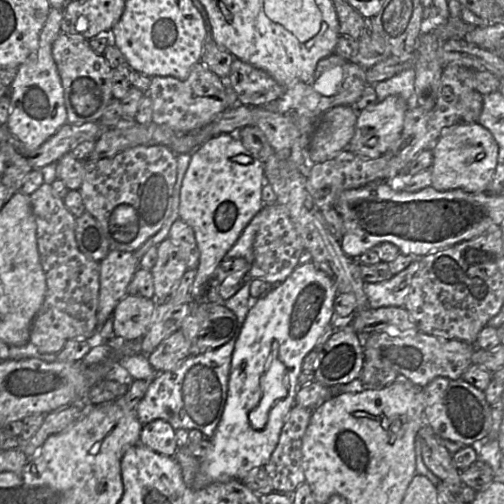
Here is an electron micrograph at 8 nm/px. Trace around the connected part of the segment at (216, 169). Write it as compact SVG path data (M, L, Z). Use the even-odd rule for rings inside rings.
M222 133L203 143L191 152L191 160L180 189L179 218L194 231L200 253L197 274L191 288L192 300L200 299L207 291L207 283L225 254L234 245L242 231L263 207L262 187L266 183L263 164L251 156L240 139Z

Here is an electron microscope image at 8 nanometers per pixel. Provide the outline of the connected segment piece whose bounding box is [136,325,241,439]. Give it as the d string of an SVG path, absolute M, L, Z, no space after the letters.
M237 325L234 336L221 347L190 356L174 370L159 373L136 408L139 422L144 426L154 420L164 420L174 430L199 430L211 439L226 404L232 354L240 329Z

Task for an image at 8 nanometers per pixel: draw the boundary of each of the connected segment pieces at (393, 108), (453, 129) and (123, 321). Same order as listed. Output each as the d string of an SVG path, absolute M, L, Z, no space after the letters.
M389 95L359 111L347 150L367 158L381 157L400 137L407 109L402 97Z
M457 123L442 130L432 146L432 183L437 191L461 189L468 193L486 192L498 161L498 145L493 135L477 123Z
M127 294L112 314L114 335L125 340L141 340L150 326L156 305L154 298Z

